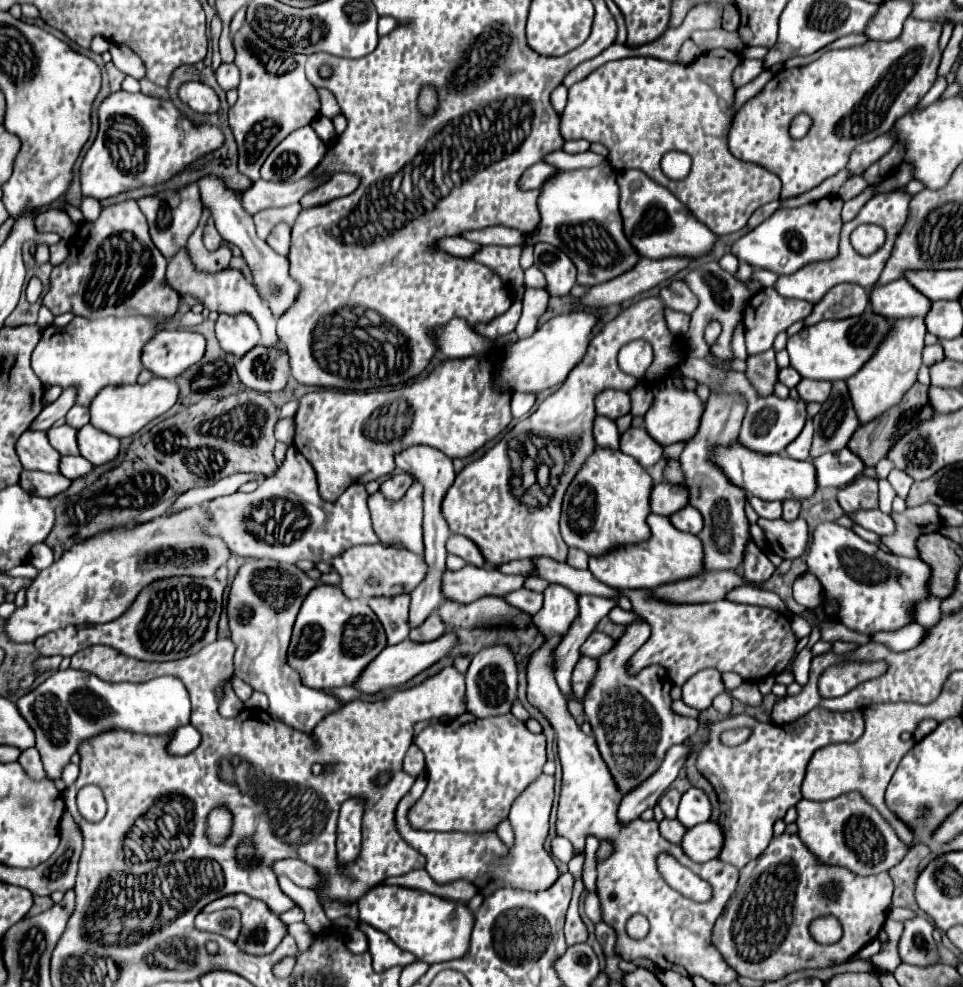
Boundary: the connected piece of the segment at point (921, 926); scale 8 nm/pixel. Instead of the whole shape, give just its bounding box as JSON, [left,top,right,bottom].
[898,916,938,966]

